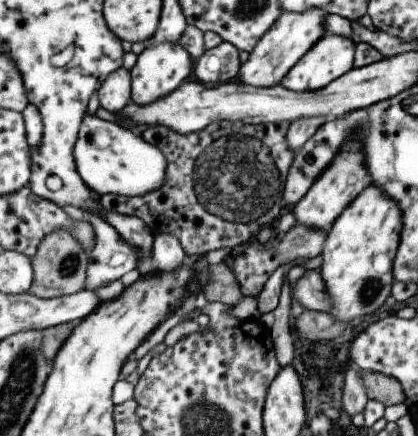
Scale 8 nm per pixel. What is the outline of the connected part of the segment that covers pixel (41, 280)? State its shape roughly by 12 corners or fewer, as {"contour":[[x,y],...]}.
{"contour":[[65,229],[31,258],[28,292],[49,299],[85,290],[88,255]]}

